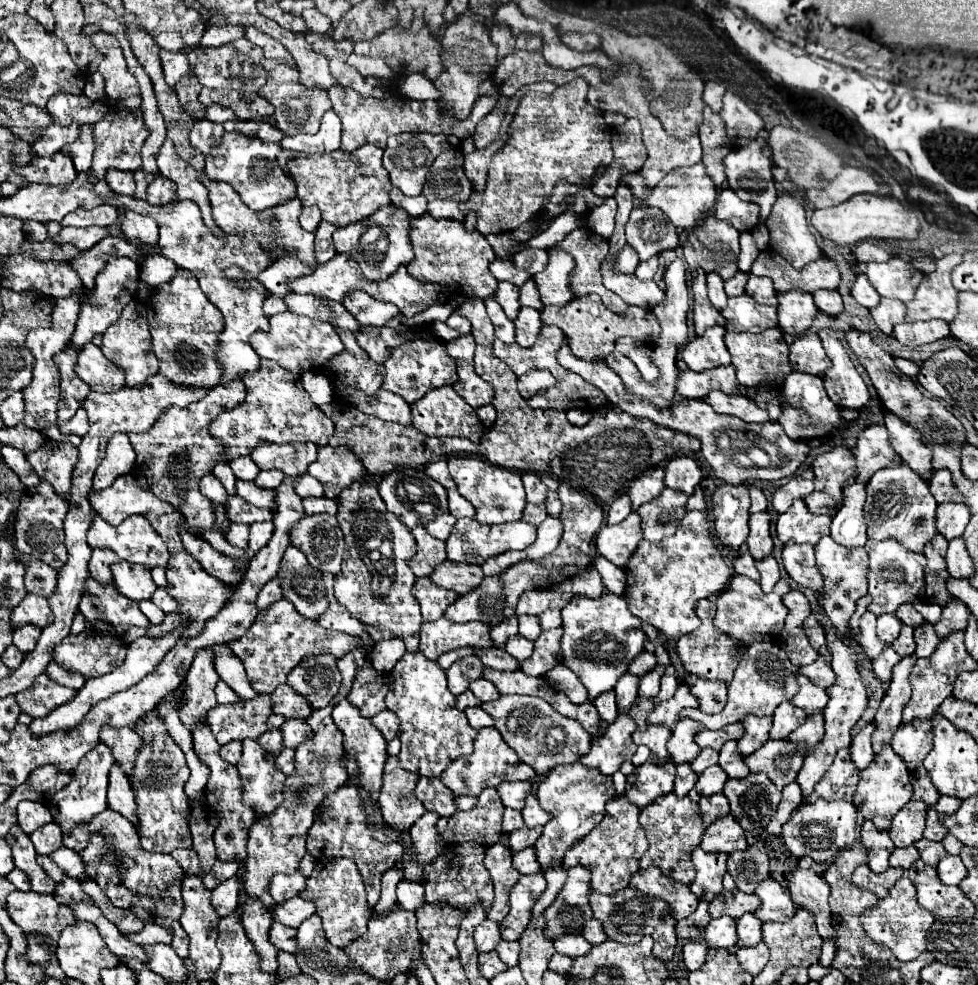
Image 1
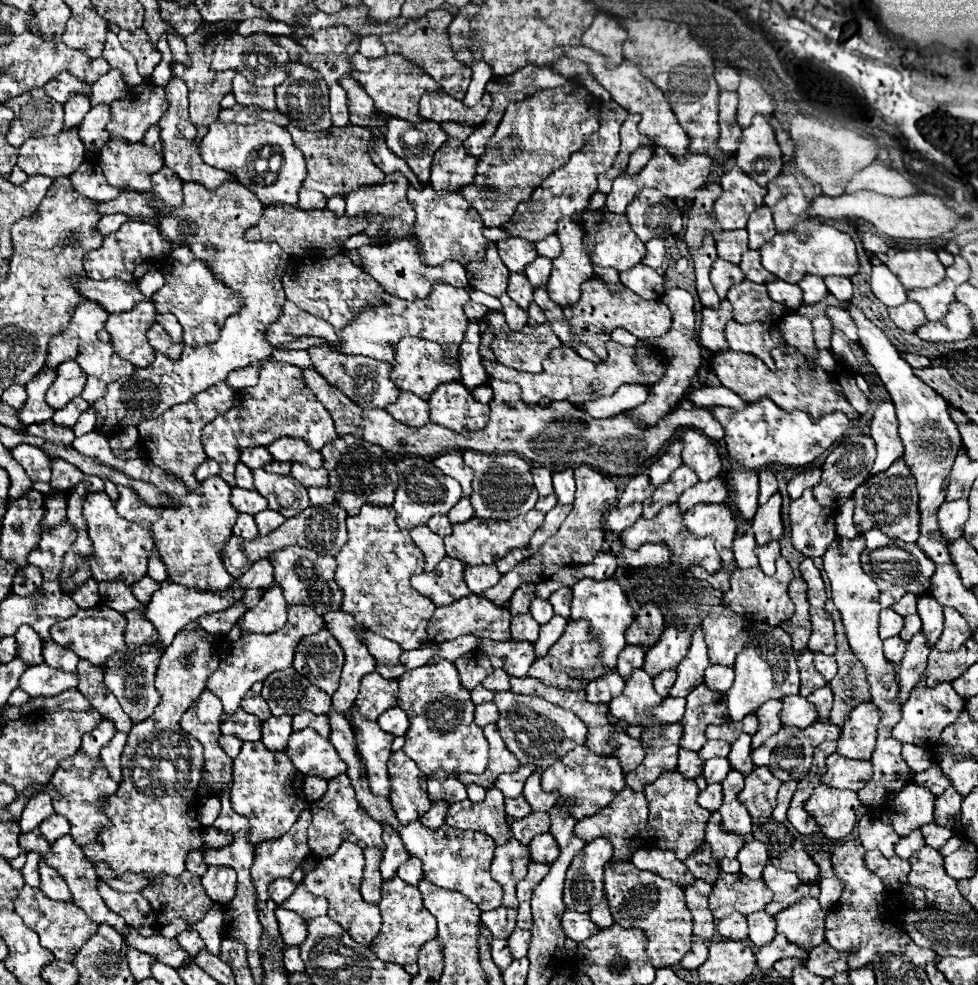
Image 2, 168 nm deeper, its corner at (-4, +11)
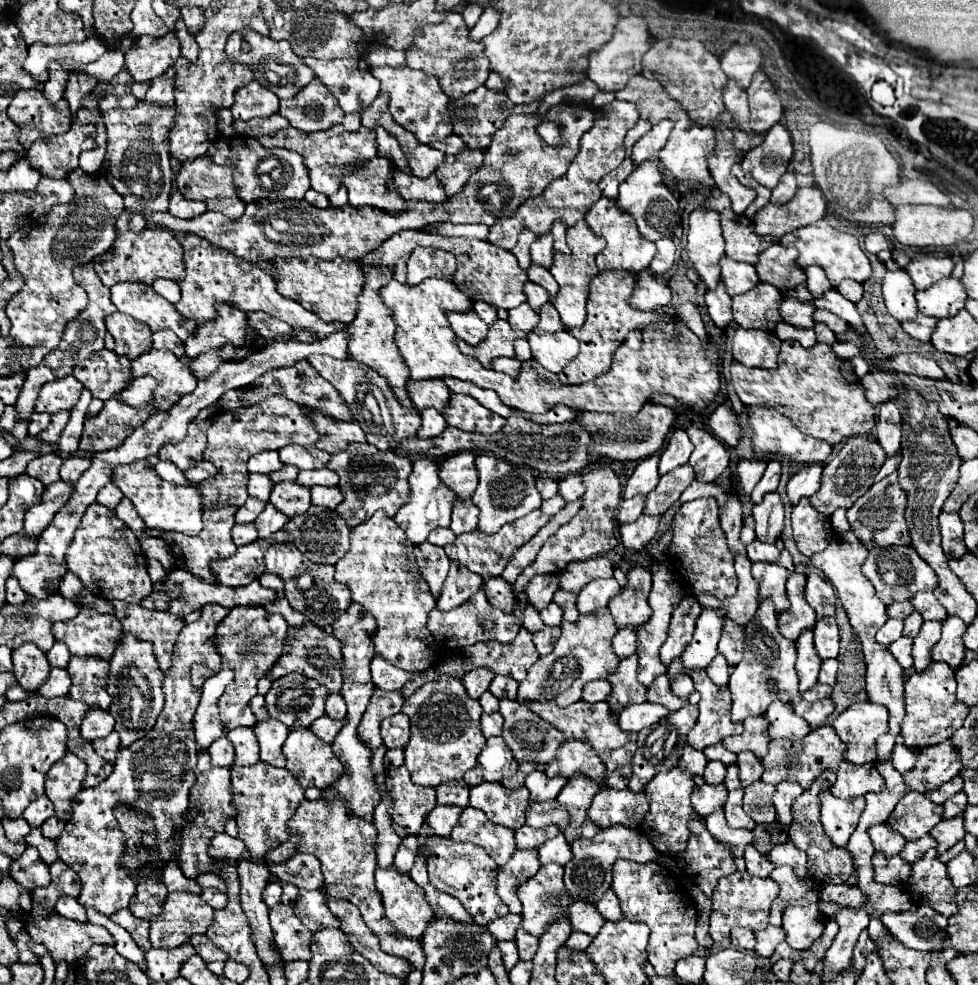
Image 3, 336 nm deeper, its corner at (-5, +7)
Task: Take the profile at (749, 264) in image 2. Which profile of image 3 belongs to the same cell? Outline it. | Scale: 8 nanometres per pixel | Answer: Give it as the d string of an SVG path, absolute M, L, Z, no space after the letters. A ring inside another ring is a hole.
M779 244L769 246L765 252L759 254L759 260L755 262L755 270L761 282L775 284L779 292L787 292L791 288L797 288L805 282L805 272L795 266L797 250L795 248L783 248Z

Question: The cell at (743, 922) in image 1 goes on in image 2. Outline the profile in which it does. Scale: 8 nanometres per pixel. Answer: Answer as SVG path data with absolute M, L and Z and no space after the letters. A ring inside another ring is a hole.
M764 910L756 912L756 914L750 914L746 920L748 920L748 926L750 926L750 936L748 938L750 938L752 944L756 944L760 948L760 946L770 944L770 940L774 940L776 922Z

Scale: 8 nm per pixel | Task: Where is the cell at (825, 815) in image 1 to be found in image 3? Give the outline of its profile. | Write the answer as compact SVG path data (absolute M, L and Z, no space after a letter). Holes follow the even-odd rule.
M821 792L821 824L825 834L831 838L835 846L847 846L859 816L865 808L865 798L841 800L831 792Z

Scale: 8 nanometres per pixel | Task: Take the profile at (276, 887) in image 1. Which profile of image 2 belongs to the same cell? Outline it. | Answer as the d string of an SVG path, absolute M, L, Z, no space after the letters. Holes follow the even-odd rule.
M286 878L286 880L276 880L276 882L272 882L270 888L268 888L268 894L270 894L270 898L272 898L276 904L282 904L294 890L296 890L296 886L292 884L290 878Z

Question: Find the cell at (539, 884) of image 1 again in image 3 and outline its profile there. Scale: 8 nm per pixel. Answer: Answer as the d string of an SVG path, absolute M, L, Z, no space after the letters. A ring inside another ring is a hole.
M559 864L541 866L517 894L523 904L521 928L533 936L541 936L555 914L567 914L567 908L573 902L567 888L563 892L563 868Z

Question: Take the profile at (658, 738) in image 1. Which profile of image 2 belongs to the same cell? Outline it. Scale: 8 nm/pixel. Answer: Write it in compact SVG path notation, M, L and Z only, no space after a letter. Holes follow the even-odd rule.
M634 668L630 678L626 680L624 692L616 696L608 706L614 718L622 718L628 724L642 724L644 728L660 724L656 718L648 716L648 708L658 706L662 698L654 692L652 678L642 670Z

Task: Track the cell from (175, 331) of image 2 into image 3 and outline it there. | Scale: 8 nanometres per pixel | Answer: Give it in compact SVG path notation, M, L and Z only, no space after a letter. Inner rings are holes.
M135 282L115 284L111 288L111 300L119 312L129 314L135 320L147 324L153 332L169 328L181 340L187 340L197 328L193 320L185 320L183 316L179 316L173 304L167 302L163 296L159 296L147 284L135 284Z

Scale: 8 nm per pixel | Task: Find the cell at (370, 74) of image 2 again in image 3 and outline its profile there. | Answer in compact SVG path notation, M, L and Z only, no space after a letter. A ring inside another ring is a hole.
M379 66L371 68L371 74L381 80L381 92L389 94L389 110L399 124L413 132L423 144L433 144L437 140L447 138L453 128L451 128L451 118L449 114L449 98L441 92L437 76L427 74L423 70L411 70L409 66L403 68L393 68L393 66Z

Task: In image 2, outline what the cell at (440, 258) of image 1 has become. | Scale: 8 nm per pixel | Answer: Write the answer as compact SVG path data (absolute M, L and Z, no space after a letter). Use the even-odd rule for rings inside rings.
M424 184L422 190L408 188L408 200L416 212L414 234L420 240L422 258L426 264L442 264L446 260L456 260L462 266L474 260L484 260L486 252L486 238L484 238L484 224L478 212L462 198L460 192L434 192L430 184Z

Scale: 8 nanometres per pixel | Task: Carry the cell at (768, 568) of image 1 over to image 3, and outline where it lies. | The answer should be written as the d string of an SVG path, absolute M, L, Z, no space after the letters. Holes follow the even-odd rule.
M755 540L747 546L747 556L751 562L775 562L779 558L779 550L775 544L765 544Z

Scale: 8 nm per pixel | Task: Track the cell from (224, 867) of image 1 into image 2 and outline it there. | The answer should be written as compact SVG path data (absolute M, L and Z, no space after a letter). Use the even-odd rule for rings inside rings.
M210 866L208 872L202 876L202 886L216 904L226 906L234 898L234 892L236 892L234 870L224 868L224 866Z

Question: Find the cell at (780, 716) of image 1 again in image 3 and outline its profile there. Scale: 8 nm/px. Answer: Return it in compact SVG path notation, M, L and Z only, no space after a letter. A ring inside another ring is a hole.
M831 698L819 700L815 704L809 704L805 700L797 700L797 702L793 702L793 710L801 718L805 718L809 722L809 726L815 730L815 728L823 726L827 716L833 712L833 702L831 702Z

